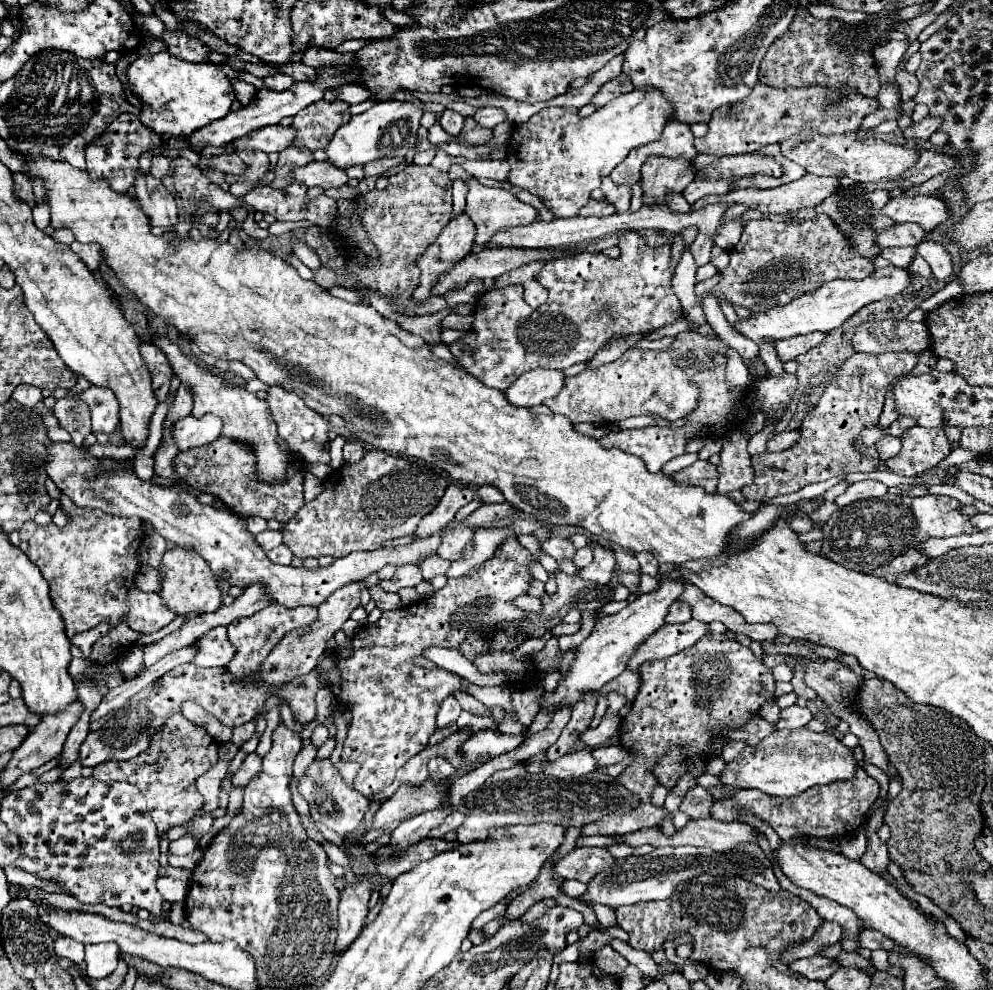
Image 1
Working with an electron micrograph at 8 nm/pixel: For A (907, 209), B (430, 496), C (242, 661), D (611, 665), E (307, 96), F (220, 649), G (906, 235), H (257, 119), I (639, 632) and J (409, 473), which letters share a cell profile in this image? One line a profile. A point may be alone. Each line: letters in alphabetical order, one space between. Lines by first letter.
A
B J
C
D I
E H
F
G

